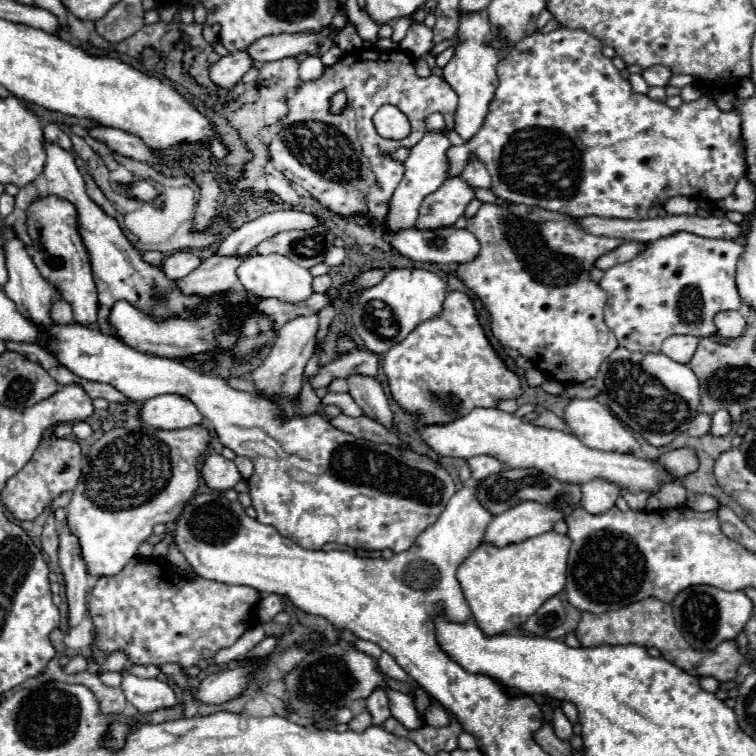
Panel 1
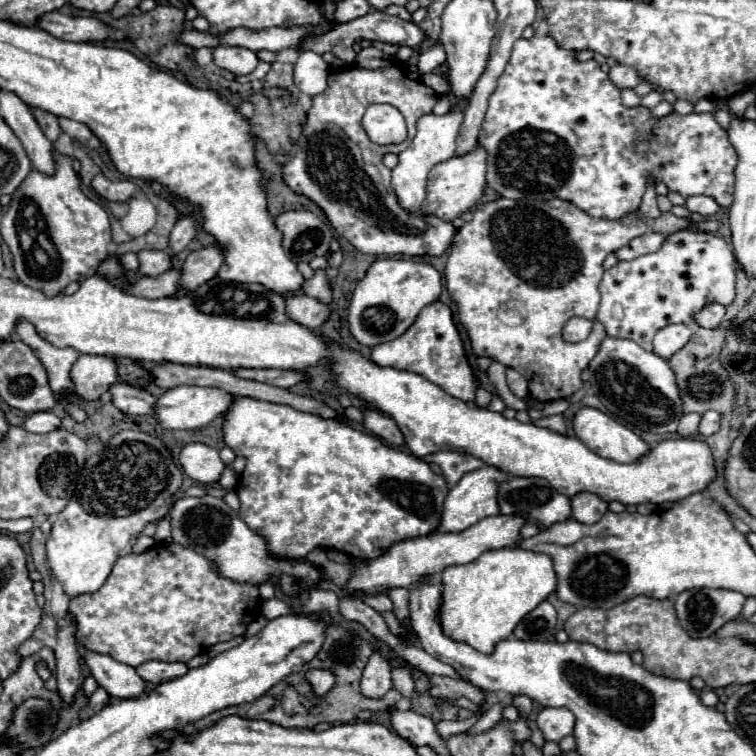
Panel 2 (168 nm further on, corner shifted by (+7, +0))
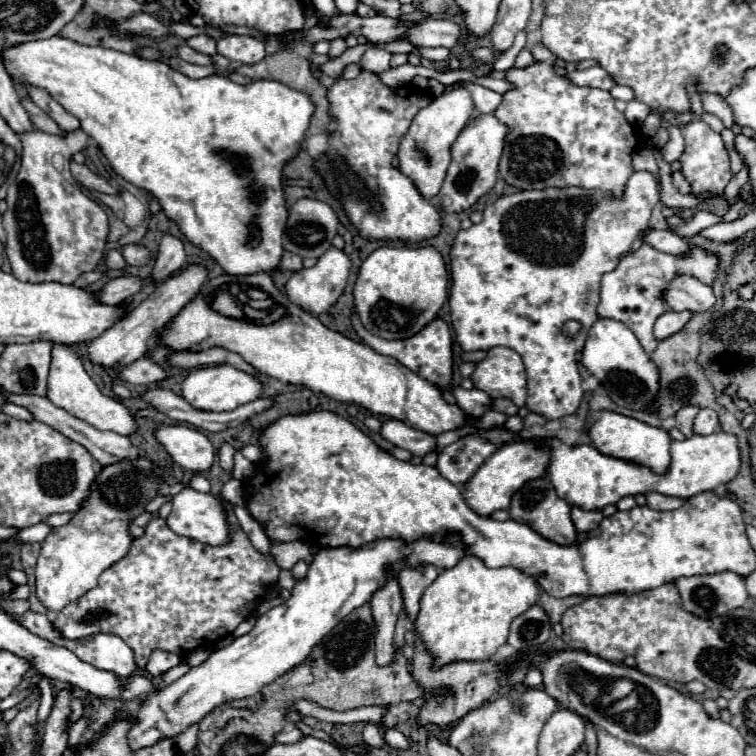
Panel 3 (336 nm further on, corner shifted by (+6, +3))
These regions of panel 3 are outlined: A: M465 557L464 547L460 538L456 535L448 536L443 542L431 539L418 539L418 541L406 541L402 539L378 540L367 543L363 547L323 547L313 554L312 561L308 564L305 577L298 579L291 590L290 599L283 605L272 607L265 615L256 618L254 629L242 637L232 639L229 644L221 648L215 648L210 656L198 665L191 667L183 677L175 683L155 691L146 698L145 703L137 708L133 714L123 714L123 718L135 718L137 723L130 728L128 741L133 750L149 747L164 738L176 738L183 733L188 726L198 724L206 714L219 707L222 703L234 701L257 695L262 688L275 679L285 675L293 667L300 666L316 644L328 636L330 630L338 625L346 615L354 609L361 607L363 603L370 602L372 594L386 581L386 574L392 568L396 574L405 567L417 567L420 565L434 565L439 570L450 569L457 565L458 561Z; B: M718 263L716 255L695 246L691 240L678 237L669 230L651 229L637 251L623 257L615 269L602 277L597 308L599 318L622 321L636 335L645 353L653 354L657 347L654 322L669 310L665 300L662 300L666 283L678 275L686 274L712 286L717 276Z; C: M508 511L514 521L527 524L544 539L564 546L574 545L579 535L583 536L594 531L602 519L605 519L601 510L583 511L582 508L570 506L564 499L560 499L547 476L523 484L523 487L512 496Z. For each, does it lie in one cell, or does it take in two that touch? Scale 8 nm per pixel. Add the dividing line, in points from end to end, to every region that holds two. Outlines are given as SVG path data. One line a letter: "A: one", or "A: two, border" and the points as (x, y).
A: one
B: two, border (643, 242), (647, 242), (667, 254), (677, 256), (685, 254), (694, 245)
C: two, border (571, 506), (571, 523), (578, 535)

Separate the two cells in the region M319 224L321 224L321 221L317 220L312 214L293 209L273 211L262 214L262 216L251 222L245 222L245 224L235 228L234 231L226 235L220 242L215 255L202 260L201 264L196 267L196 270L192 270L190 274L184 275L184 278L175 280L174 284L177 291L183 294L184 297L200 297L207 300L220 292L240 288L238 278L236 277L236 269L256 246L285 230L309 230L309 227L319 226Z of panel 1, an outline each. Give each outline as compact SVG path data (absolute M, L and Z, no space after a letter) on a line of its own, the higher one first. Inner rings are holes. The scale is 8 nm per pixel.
M283 209L262 214L251 222L245 222L231 231L220 242L215 255L221 257L246 257L264 240L285 230L309 230L321 221L312 214L293 209Z
M210 256L184 278L176 279L174 284L178 293L184 297L200 297L207 300L215 294L240 288L236 269L245 257Z

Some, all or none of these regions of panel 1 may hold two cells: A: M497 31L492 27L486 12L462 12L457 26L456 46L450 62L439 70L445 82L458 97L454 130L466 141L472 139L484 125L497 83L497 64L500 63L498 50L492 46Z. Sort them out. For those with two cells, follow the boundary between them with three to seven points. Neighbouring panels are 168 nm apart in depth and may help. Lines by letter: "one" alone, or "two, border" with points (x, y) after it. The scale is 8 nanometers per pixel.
A: one

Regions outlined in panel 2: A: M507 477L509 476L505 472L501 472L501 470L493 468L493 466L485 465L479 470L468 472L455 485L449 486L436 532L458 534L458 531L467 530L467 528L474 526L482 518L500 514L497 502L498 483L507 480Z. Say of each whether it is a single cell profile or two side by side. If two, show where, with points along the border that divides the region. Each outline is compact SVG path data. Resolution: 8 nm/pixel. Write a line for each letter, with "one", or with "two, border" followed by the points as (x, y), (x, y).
A: one

